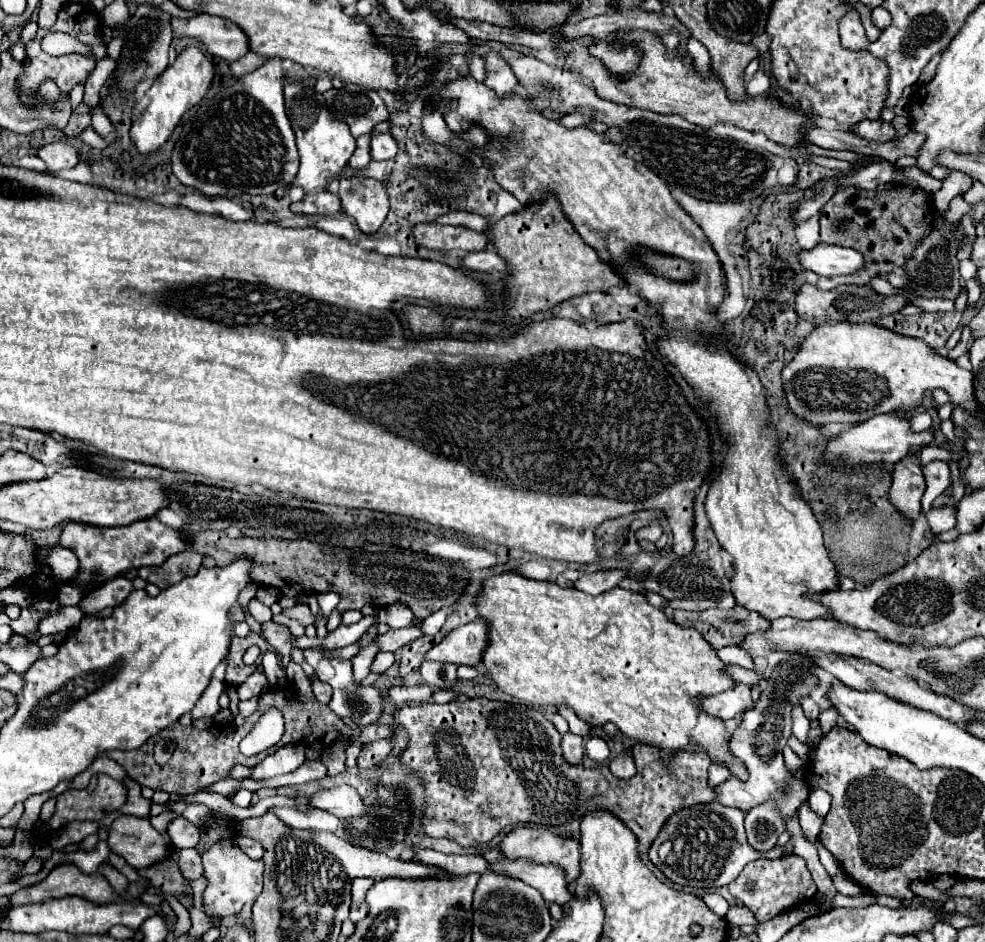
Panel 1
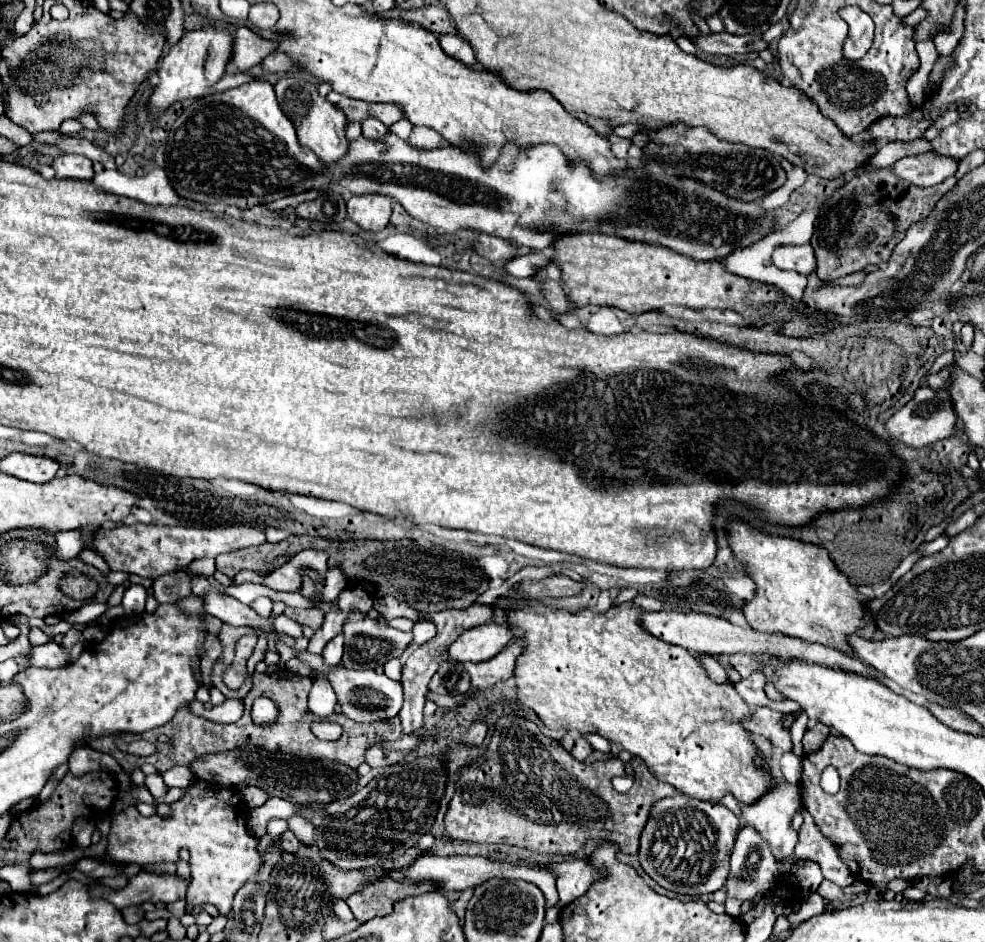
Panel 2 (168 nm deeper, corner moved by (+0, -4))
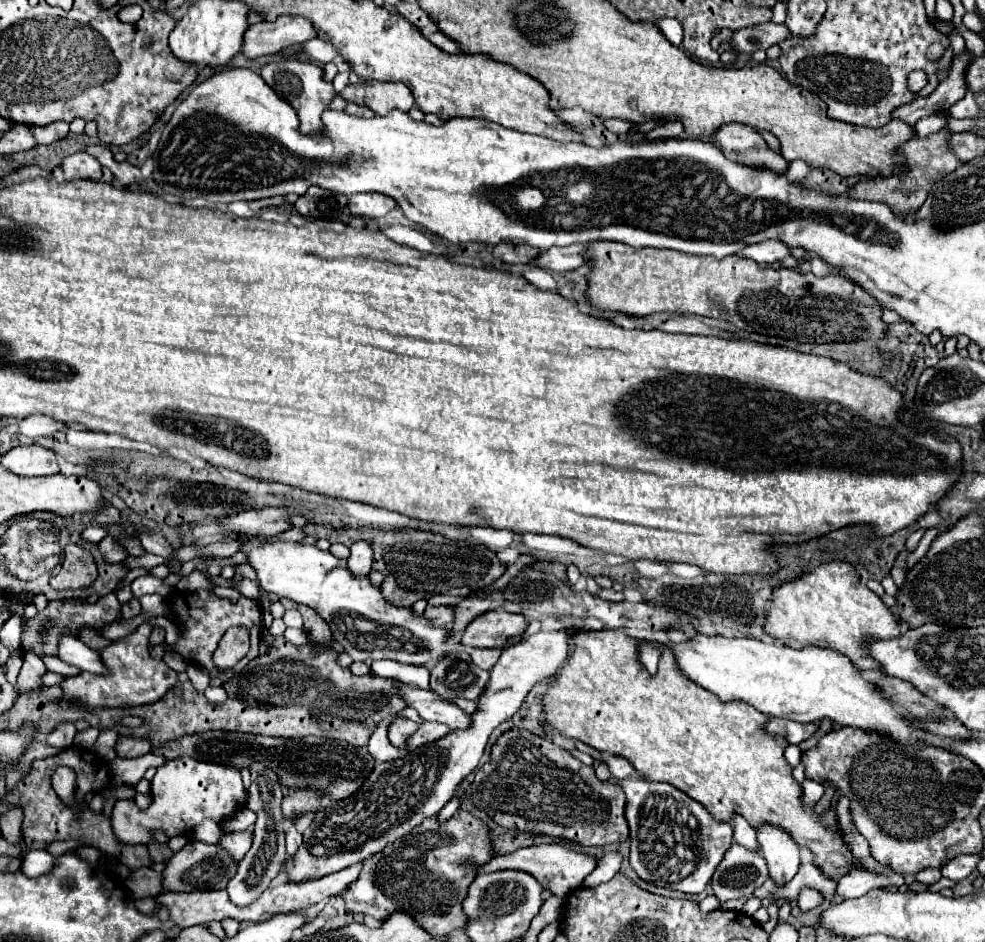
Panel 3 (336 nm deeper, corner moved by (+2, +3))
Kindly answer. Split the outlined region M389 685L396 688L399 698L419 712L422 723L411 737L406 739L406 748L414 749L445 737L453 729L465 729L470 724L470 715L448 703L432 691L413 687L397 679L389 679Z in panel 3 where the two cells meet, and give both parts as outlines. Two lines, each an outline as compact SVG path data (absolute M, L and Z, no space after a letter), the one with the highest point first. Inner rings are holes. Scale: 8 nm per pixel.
M389 679L389 685L396 688L399 698L419 712L422 722L438 722L453 729L465 729L470 724L470 715L448 703L432 691L413 687L397 679Z
M422 722L419 724L419 728L416 729L415 733L411 734L411 737L406 739L406 748L414 749L414 747L420 747L437 741L440 737L445 737L451 732L451 728L443 723L438 722Z

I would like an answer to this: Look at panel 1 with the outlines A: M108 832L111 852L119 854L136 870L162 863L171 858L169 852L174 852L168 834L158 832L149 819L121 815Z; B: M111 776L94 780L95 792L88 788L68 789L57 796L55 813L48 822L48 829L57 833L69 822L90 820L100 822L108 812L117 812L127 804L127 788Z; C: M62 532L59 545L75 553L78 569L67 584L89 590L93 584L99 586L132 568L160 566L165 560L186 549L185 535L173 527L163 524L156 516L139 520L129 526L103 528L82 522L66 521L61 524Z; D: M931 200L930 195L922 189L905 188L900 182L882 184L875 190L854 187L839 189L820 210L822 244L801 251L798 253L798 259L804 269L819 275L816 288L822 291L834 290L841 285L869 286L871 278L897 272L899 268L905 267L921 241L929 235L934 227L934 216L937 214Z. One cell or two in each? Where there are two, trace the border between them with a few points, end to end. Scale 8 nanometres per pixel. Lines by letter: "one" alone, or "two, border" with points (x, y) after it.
A: one
B: one
C: one
D: two, border (822, 243), (852, 247), (864, 257), (865, 265), (856, 273), (820, 277)

